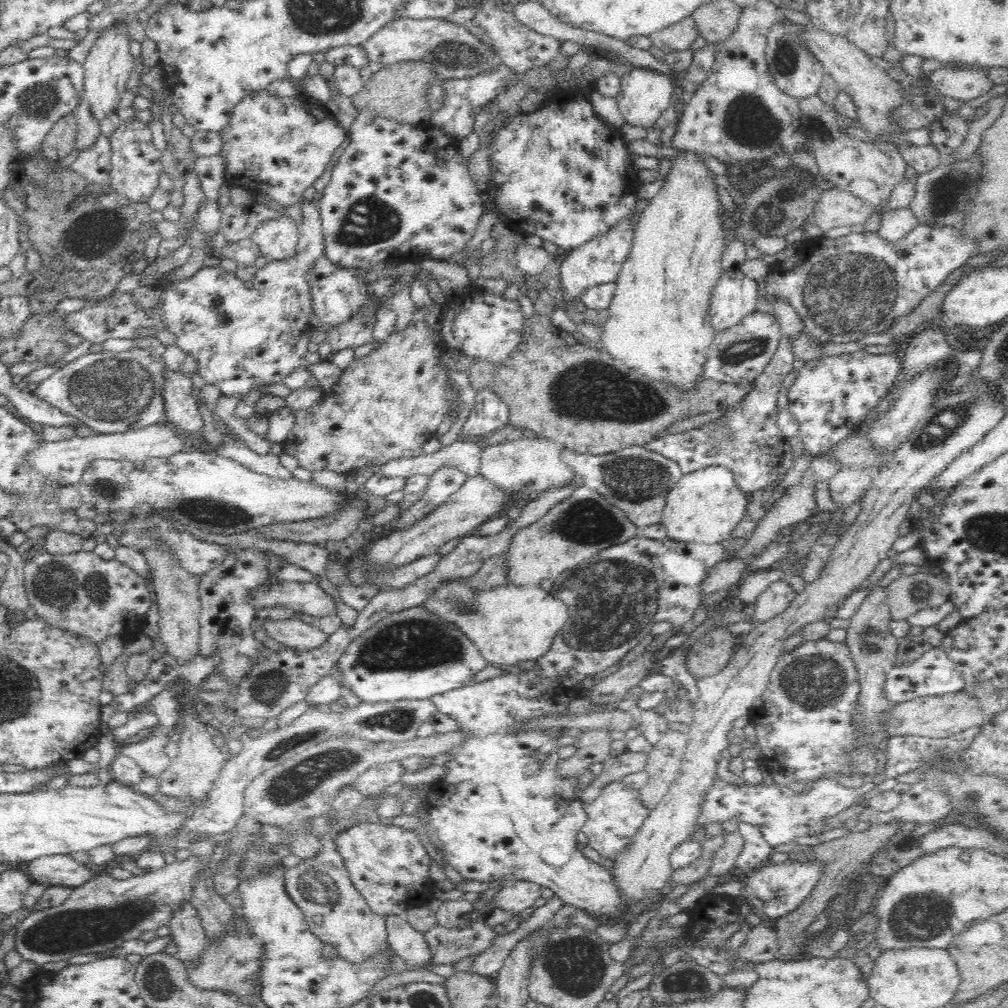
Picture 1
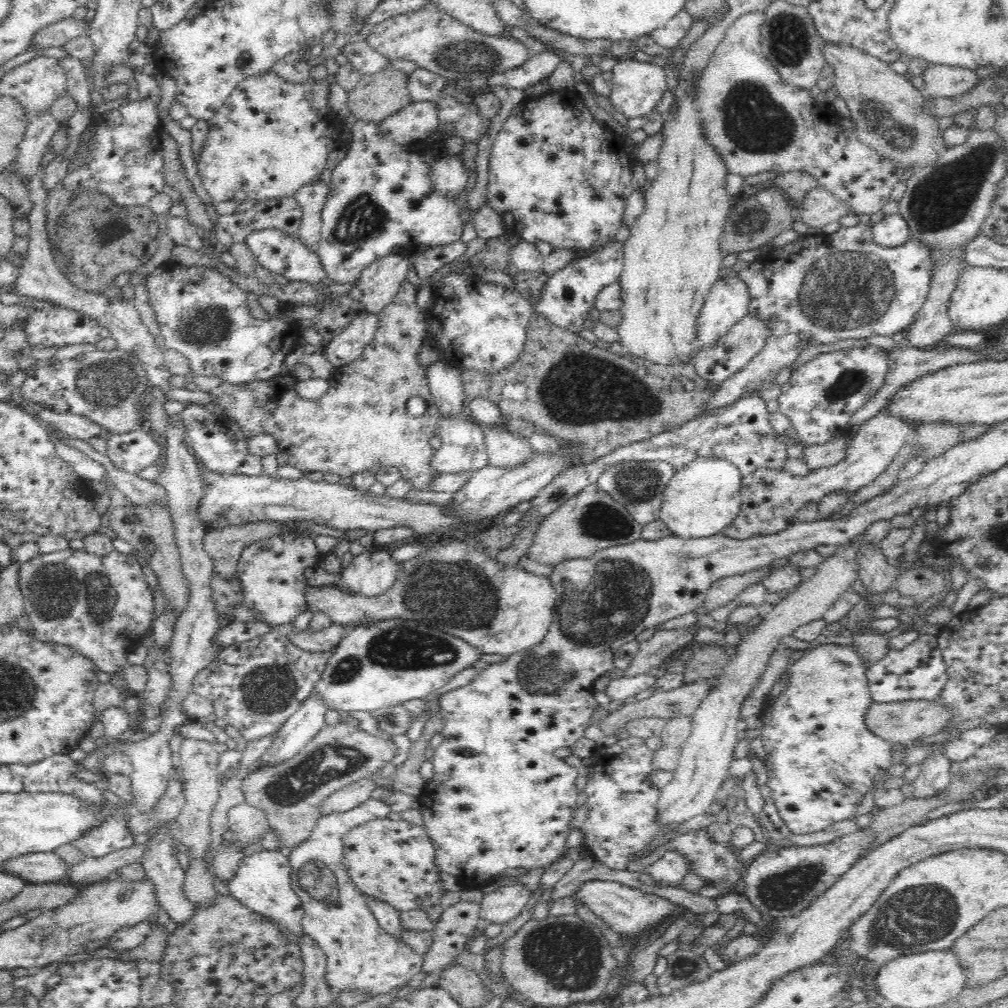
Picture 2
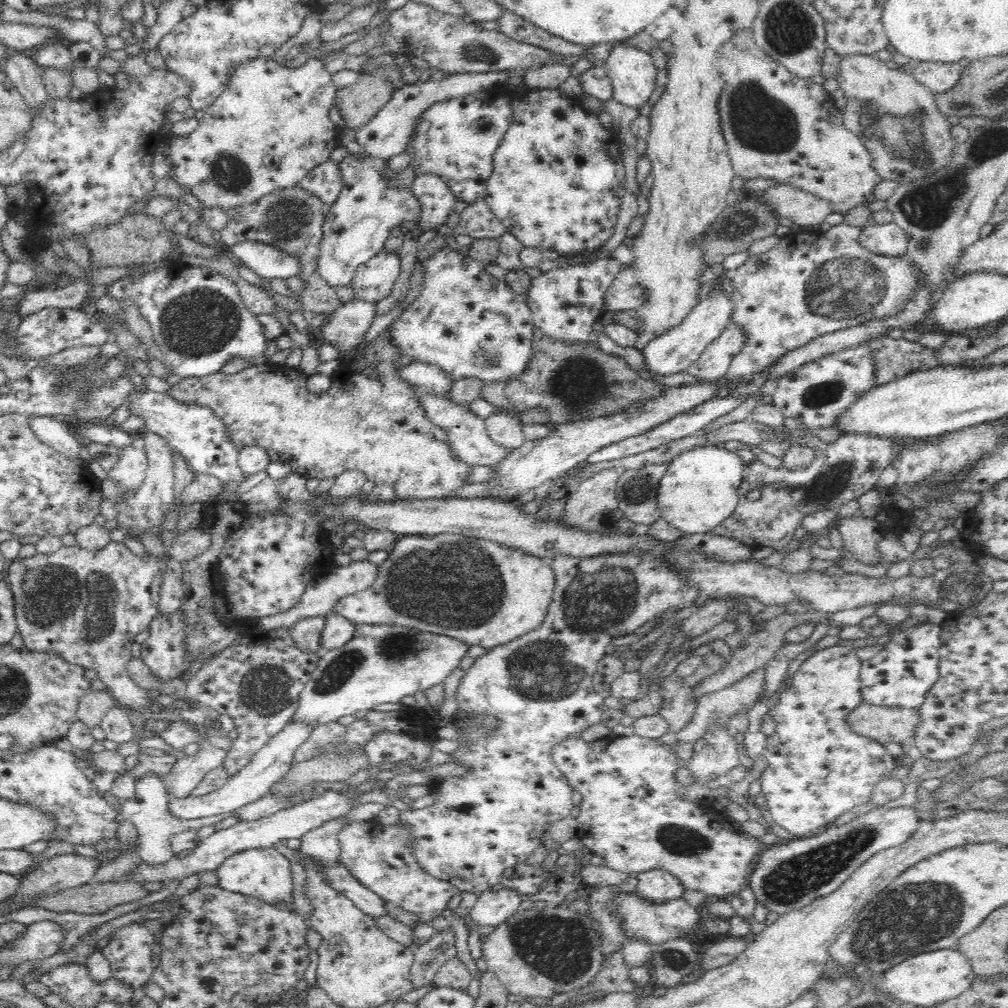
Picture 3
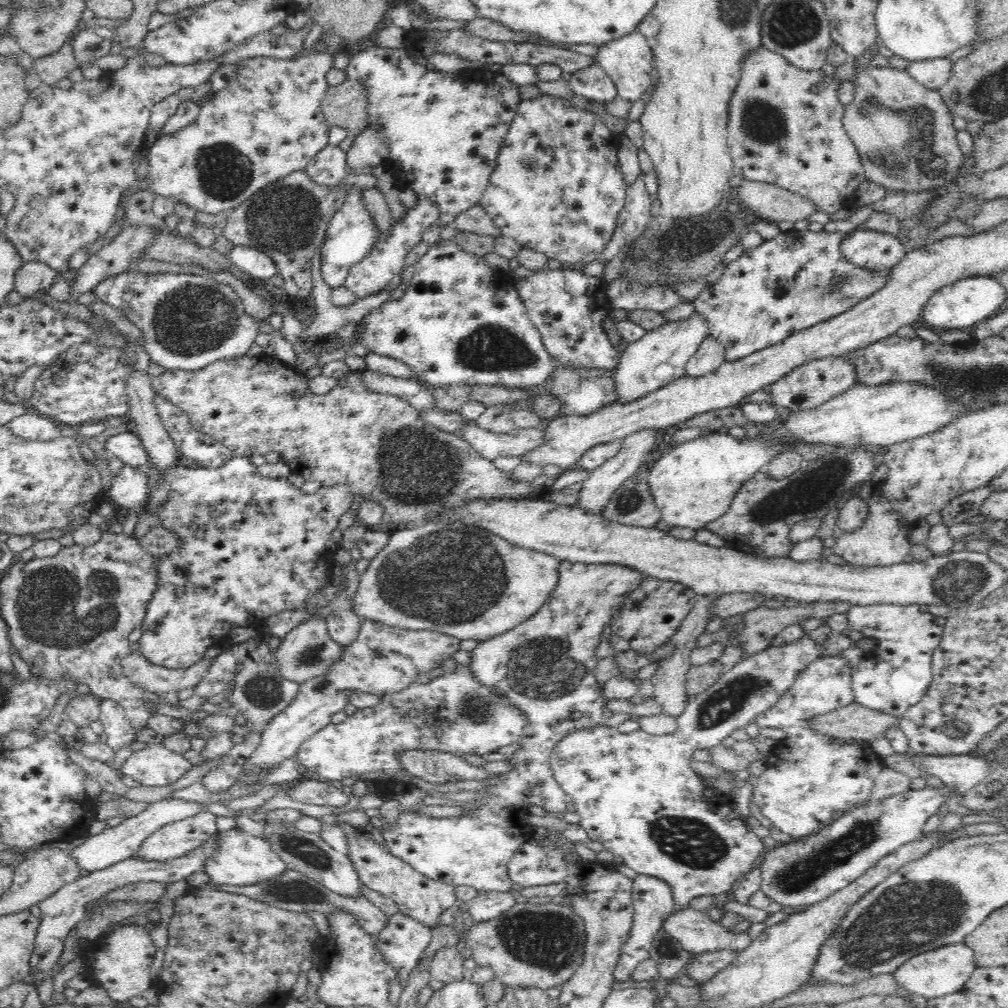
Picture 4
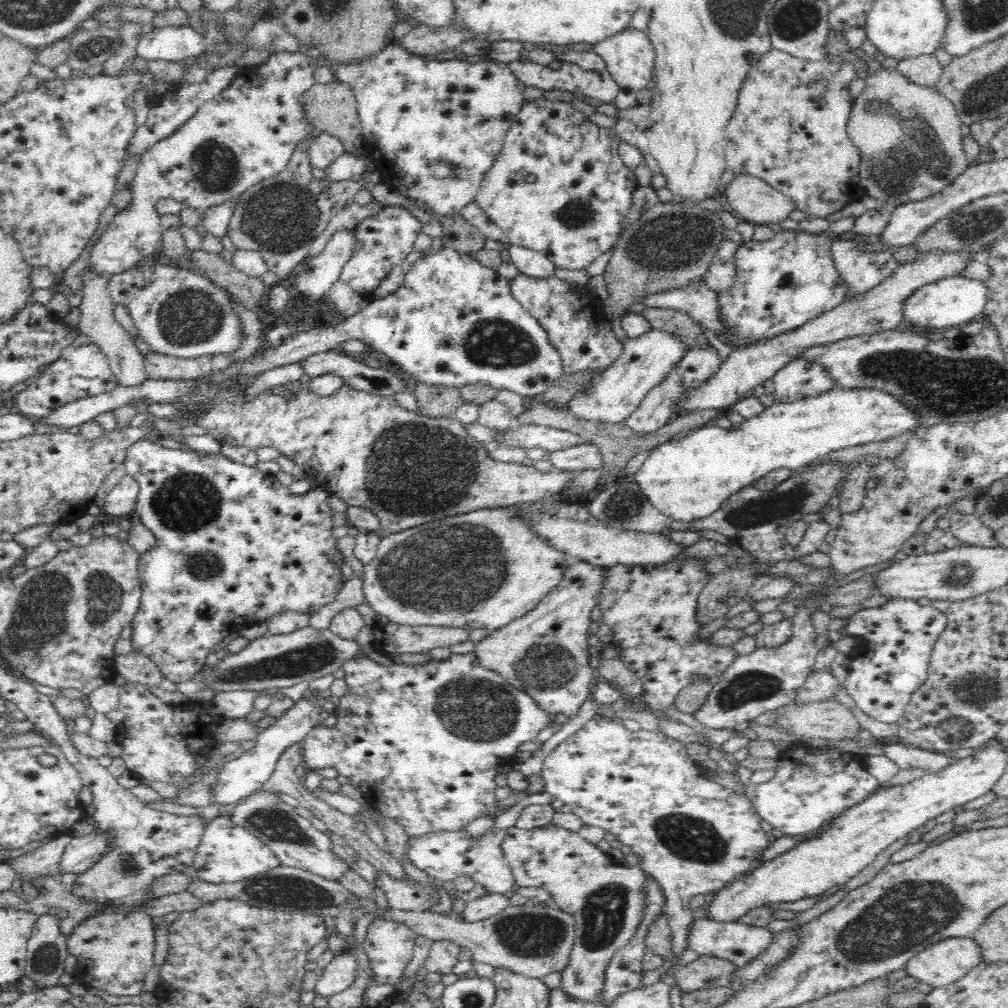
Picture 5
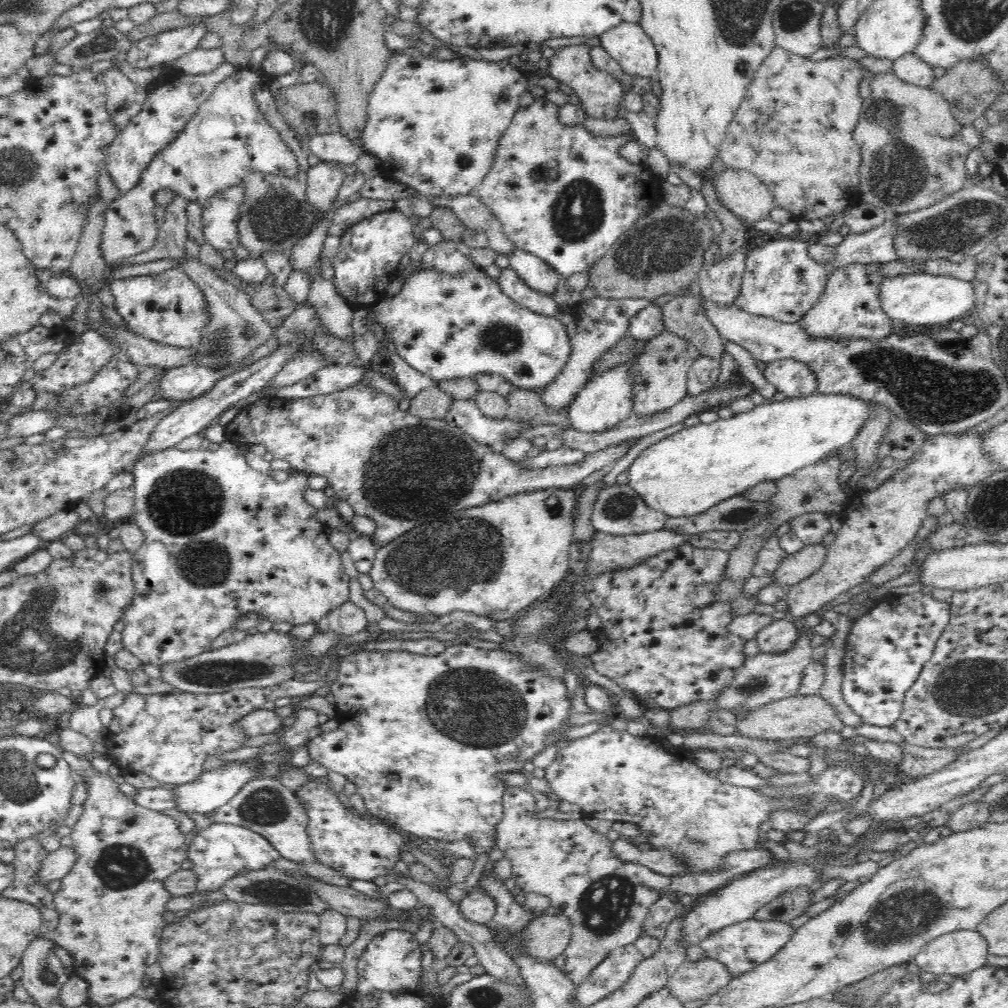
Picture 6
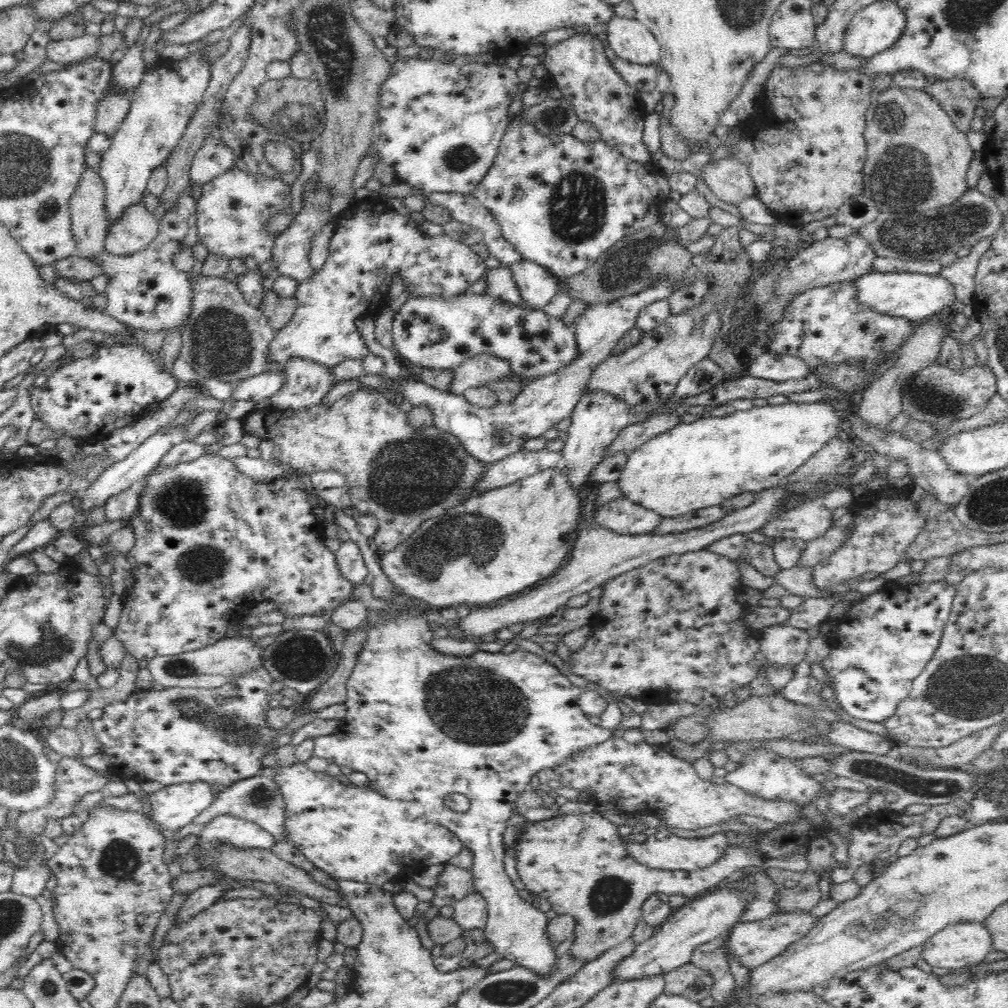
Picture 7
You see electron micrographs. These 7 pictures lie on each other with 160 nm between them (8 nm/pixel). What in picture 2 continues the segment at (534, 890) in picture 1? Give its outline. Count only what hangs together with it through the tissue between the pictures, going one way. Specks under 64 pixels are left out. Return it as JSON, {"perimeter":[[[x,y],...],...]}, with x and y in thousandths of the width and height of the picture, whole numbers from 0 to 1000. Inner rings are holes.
{"perimeter":[[[517,876],[498,878],[494,882],[482,886],[476,896],[475,911],[478,917],[501,917],[512,911],[520,903],[527,884]]]}

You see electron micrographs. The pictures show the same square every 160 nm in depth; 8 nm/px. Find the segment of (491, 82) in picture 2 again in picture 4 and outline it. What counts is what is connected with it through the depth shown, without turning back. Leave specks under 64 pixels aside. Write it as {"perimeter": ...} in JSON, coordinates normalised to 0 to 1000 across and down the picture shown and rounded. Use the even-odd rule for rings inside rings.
{"perimeter":[[[365,124],[351,137],[344,151],[344,168],[361,171],[363,168],[382,164],[385,155],[385,140],[379,138],[375,126]]]}

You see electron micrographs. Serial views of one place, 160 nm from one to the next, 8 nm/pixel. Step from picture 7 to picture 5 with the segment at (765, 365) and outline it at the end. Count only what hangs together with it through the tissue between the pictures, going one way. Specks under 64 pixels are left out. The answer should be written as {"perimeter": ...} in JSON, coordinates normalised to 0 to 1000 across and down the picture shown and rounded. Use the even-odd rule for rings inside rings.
{"perimeter":[[[798,354],[782,359],[766,373],[770,399],[792,399],[801,395],[810,395],[827,385],[825,372],[812,358],[802,358]]]}

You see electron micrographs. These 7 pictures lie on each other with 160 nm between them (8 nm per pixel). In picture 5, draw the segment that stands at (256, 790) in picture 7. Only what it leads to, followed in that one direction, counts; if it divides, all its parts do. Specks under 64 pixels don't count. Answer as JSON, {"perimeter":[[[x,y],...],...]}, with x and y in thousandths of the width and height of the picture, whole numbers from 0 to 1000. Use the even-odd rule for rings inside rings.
{"perimeter":[[[256,784],[233,800],[226,810],[233,818],[242,820],[271,843],[280,858],[306,863],[323,873],[335,875],[348,861],[331,846],[327,828],[315,824],[308,813],[296,809],[292,801],[279,796],[276,789],[278,788]]]}

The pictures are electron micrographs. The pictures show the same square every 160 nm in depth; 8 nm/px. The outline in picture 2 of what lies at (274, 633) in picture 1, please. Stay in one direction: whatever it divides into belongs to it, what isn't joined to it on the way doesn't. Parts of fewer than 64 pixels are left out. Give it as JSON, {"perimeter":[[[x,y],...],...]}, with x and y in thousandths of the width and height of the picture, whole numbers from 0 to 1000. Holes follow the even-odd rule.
{"perimeter":[[[333,618],[327,619],[321,625],[305,629],[304,625],[298,627],[289,626],[284,629],[286,635],[291,637],[294,642],[302,646],[321,646],[325,647],[333,644],[337,640],[337,636],[343,629],[341,620]]]}

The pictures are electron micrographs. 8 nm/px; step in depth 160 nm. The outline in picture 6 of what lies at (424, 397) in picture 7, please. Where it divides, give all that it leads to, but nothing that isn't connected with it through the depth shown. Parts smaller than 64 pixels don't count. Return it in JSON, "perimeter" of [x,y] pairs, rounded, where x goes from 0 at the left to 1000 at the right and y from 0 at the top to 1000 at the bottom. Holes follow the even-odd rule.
{"perimeter":[[[591,294],[576,300],[571,306],[574,319],[571,321],[571,331],[566,338],[565,355],[552,377],[536,387],[538,398],[542,400],[542,404],[551,408],[563,403],[569,397],[570,391],[573,391],[573,388],[579,385],[583,377],[589,373],[588,361],[602,347],[605,347],[613,338],[622,333],[625,317],[645,302],[646,299],[639,296],[613,298]],[[470,396],[448,397],[446,407],[440,416],[444,420],[450,420],[474,439],[478,439],[486,445],[492,438],[503,438],[504,432],[510,433],[516,427],[528,424],[528,421],[512,419],[503,413],[502,415],[484,415],[477,410]]]}

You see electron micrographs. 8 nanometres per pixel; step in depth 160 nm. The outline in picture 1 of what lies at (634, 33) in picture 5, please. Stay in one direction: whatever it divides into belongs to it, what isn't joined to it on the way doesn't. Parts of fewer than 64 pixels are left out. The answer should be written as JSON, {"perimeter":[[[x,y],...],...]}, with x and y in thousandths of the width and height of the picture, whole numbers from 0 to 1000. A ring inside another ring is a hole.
{"perimeter":[[[629,67],[627,71],[616,77],[615,90],[612,101],[620,121],[625,125],[639,127],[649,126],[649,121],[653,120],[665,105],[670,91],[666,76],[637,67]]]}

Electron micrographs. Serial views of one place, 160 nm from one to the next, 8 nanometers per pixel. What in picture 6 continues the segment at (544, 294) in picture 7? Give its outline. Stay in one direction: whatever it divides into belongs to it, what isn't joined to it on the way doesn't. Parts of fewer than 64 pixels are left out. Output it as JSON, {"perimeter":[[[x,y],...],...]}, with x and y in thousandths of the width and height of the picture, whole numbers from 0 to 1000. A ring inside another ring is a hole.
{"perimeter":[[[510,247],[505,254],[505,265],[510,267],[526,286],[540,292],[550,291],[552,282],[558,276],[542,259],[521,248]]]}

